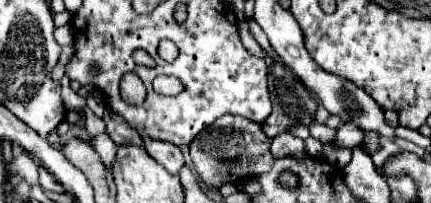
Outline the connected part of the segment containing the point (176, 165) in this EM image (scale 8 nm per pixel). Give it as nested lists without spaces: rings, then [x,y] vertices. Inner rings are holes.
[[[143,137],[145,141],[145,151],[157,161],[161,163],[169,173],[173,175],[179,175],[183,165],[185,165],[185,159],[183,159],[183,153],[179,147],[175,147],[173,143],[163,143],[163,141],[151,141],[149,137]]]

